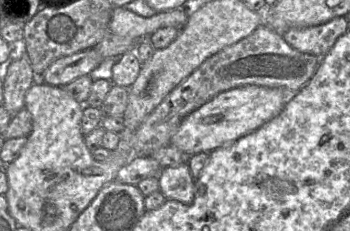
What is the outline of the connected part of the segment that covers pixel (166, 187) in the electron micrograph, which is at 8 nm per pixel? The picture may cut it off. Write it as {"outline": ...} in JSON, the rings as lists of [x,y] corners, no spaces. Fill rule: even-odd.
{"outline":[[[188,164],[162,168],[158,175],[159,191],[169,200],[192,203],[195,195],[195,179]]]}

